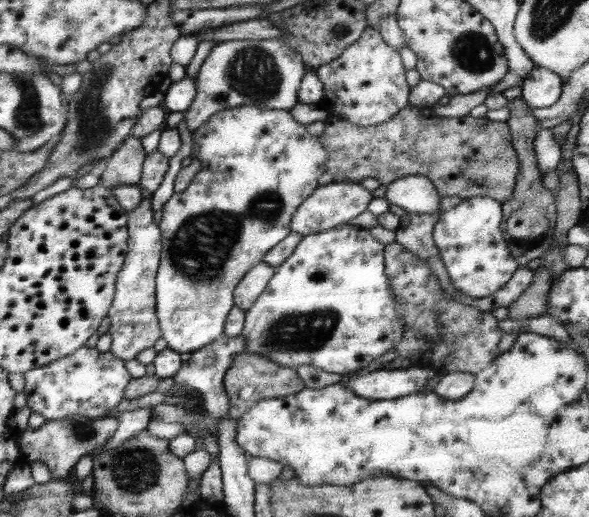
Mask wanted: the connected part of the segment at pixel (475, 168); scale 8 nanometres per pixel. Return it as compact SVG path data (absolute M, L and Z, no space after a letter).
M411 105L398 110L389 121L369 126L355 125L341 115L328 114L323 121L324 129L317 137L328 150L326 169L333 176L333 182L359 183L364 178L375 178L380 184L387 185L407 175L421 175L431 181L440 197L488 197L501 204L514 194L520 162L506 121L493 122L485 117L469 115L441 118L432 114L431 107Z

